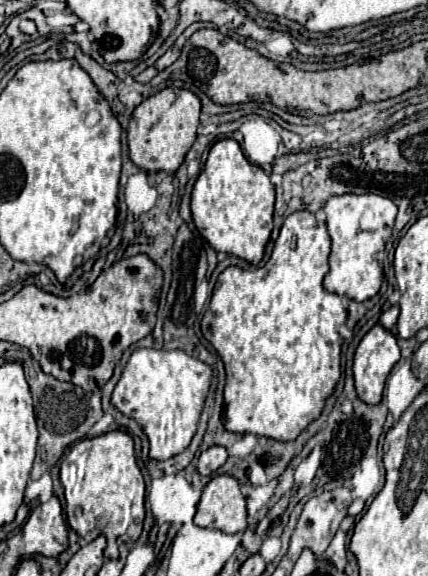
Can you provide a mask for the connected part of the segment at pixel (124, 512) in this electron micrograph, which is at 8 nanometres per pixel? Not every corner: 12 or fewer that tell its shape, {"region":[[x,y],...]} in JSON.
{"region":[[114,430],[60,460],[70,528],[106,558],[140,538],[144,476]]}

